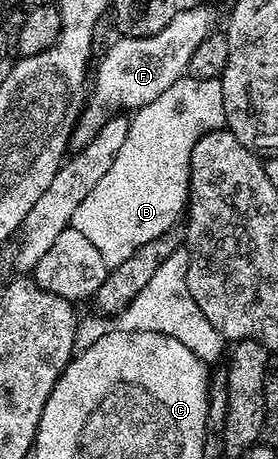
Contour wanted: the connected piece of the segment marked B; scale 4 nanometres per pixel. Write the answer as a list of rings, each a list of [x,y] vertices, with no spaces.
[[[181,78],[175,84],[169,86],[169,89],[161,96],[154,98],[153,101],[136,110],[130,116],[129,122],[129,133],[125,135],[125,145],[121,145],[121,153],[117,153],[117,157],[113,159],[113,166],[109,169],[109,173],[105,173],[105,177],[101,177],[101,181],[97,181],[97,186],[93,189],[93,193],[89,193],[89,197],[85,197],[85,201],[81,201],[81,205],[77,207],[77,213],[73,213],[71,218],[71,226],[75,227],[77,233],[81,233],[95,246],[101,253],[101,257],[105,257],[108,268],[120,267],[121,264],[128,261],[129,257],[133,257],[143,245],[153,242],[155,239],[161,238],[162,235],[170,232],[175,227],[174,223],[178,219],[180,222],[191,193],[191,158],[193,157],[193,147],[197,145],[197,141],[205,133],[218,131],[225,124],[225,105],[223,104],[223,94],[221,93],[219,80]]]

